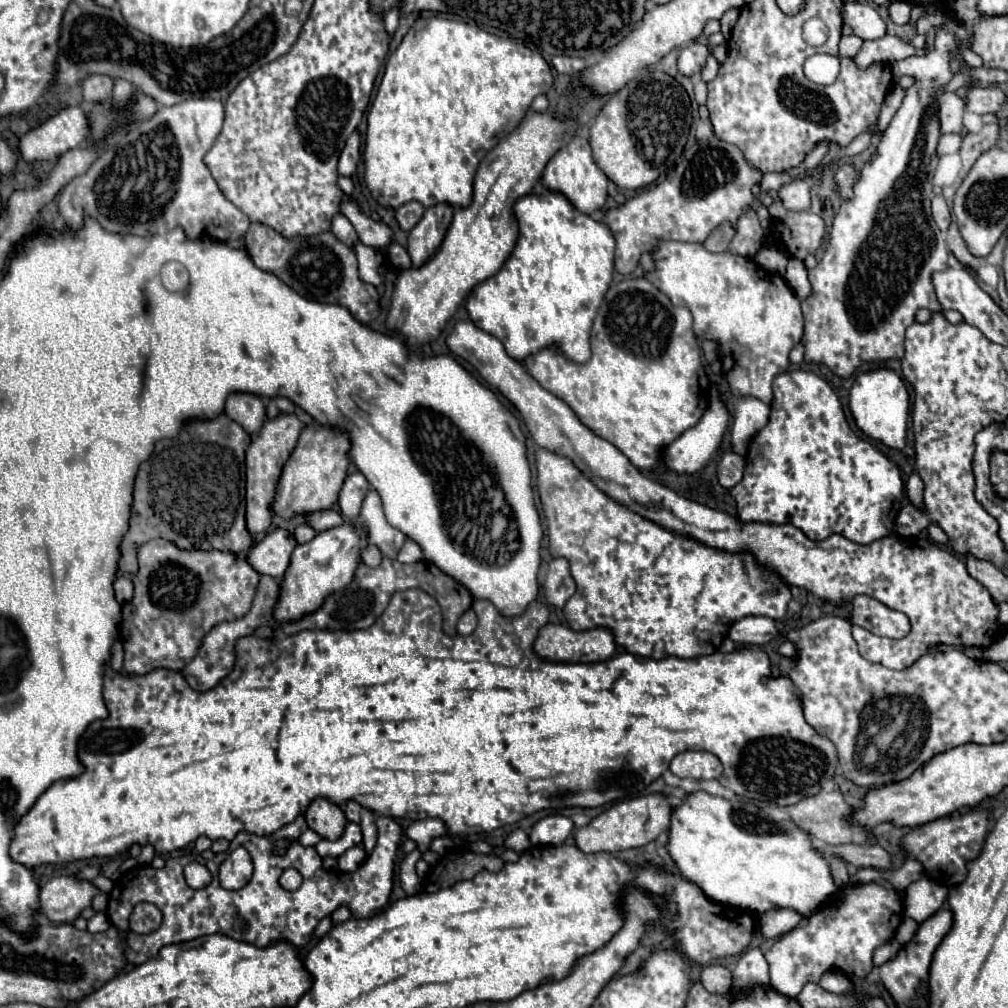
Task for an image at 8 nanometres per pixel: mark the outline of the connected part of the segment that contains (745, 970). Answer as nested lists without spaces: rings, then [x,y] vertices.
[[[760,949],[746,951],[734,967],[734,989],[769,985],[769,965]]]

